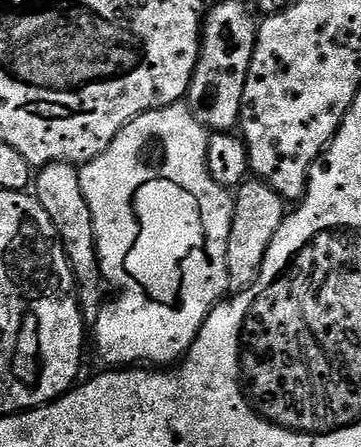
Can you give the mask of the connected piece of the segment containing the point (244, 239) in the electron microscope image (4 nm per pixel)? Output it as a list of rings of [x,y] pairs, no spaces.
[[[254,177],[242,184],[233,192],[232,225],[228,233],[228,253],[226,264],[228,265],[228,281],[235,292],[251,287],[260,273],[260,265],[264,261],[264,253],[268,253],[268,245],[272,245],[272,237],[276,237],[276,229],[280,229],[282,220],[288,214],[287,204],[280,196]]]

